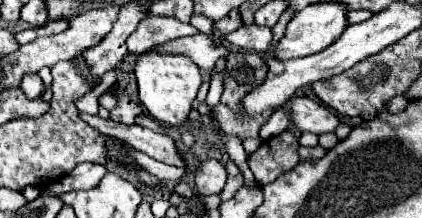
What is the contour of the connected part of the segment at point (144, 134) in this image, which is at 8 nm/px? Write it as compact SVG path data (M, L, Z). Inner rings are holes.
M80 113L80 117L94 129L102 131L104 135L110 137L118 137L122 141L126 141L128 145L132 145L134 149L150 155L156 161L162 161L166 165L176 165L176 167L186 167L182 155L176 149L176 143L172 137L162 135L162 133L154 133L146 127L140 125L122 125L116 123L112 119L102 119L100 115L86 115Z

